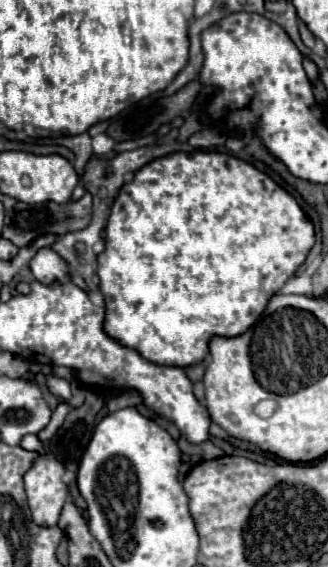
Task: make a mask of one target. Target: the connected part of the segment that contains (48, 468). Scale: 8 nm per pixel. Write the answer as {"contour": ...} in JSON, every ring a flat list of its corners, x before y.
{"contour":[[50,454,38,456,34,466,24,476,28,506,32,520,38,526,56,526,60,510,68,498,68,488,62,482,64,466,50,458]]}

